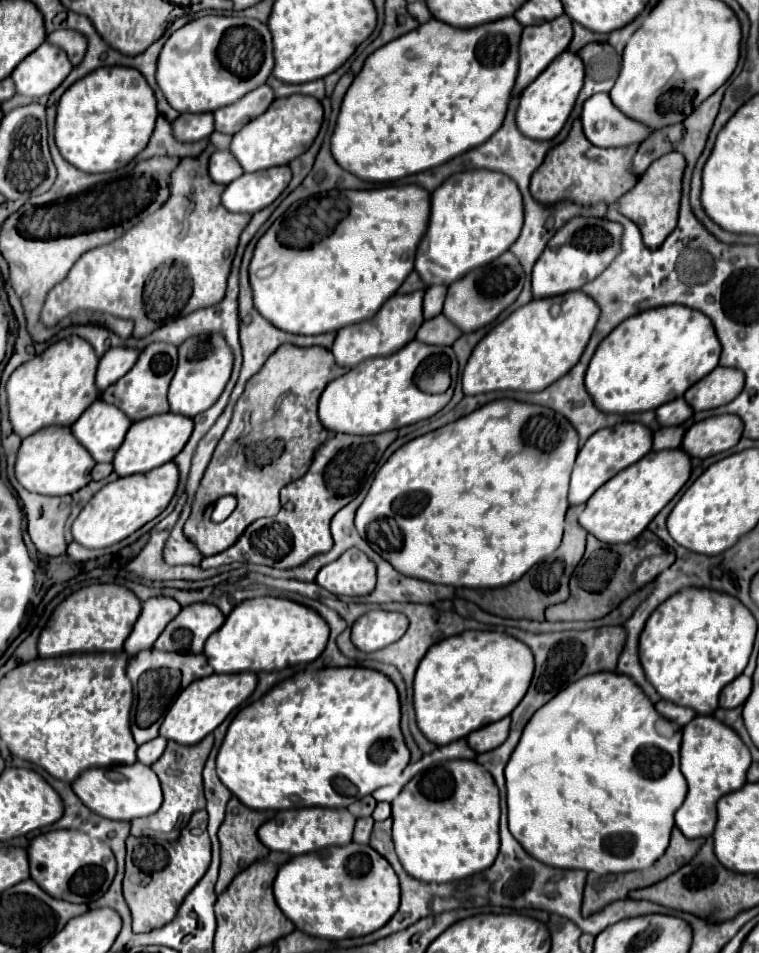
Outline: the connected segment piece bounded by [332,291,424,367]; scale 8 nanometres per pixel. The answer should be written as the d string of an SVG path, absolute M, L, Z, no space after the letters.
M414 291L414 293L408 293L408 295L398 295L396 293L380 307L380 311L372 319L360 321L356 325L348 325L348 327L340 329L338 335L336 335L334 347L332 347L336 363L342 365L342 367L356 367L364 359L392 355L400 347L410 343L414 339L418 327L424 321L422 299L424 299L424 291Z

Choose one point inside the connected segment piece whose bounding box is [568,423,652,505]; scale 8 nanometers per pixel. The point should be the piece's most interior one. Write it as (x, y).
(609, 451)

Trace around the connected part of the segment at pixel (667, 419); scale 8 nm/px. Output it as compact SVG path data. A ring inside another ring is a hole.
M684 397L674 399L670 403L664 403L662 407L656 409L656 417L658 423L668 427L668 425L682 425L684 421L688 421L692 417L694 409L684 401Z

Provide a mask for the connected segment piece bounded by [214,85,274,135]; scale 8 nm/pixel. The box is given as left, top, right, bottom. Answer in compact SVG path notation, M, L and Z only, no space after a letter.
M260 85L258 89L244 95L240 101L214 111L216 131L228 133L228 135L238 133L246 123L250 123L252 119L262 115L270 107L272 101L274 101L272 87Z

